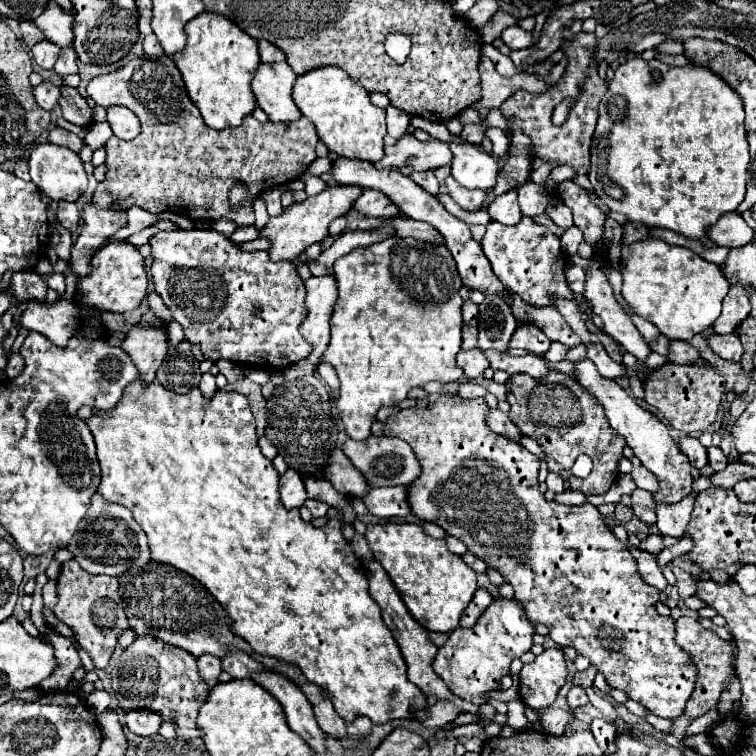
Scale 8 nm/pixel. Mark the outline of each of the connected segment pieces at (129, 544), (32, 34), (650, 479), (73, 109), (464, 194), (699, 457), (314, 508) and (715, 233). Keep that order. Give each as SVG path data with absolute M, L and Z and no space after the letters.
M99 494L91 498L91 508L87 516L81 520L79 530L71 538L67 550L73 554L79 566L89 574L121 576L129 568L145 568L151 562L147 536L135 522L133 514L125 506L107 502Z
M25 20L25 22L21 22L21 34L23 34L23 42L31 48L31 46L35 46L37 42L41 42L41 40L45 40L45 36L43 36L43 32L35 26L35 22L31 22L31 20Z
M639 466L639 468L633 468L631 470L631 476L637 484L637 488L643 488L643 490L649 490L649 492L657 492L657 476L653 476L645 466Z
M63 86L59 104L61 104L61 110L63 110L63 118L67 122L77 124L77 126L89 126L93 122L91 106L87 104L87 100L83 96L79 96L77 88Z
M451 176L445 180L445 184L447 184L447 190L449 190L449 196L451 196L463 210L477 212L477 210L483 208L483 202L485 202L485 196L487 196L485 190L469 190L469 188L463 188L463 186L457 184Z
M683 436L679 440L679 448L681 452L689 458L691 466L695 468L703 468L707 464L707 448L697 440L697 438L691 438L691 436Z
M307 498L305 500L305 506L309 508L309 512L313 514L313 518L321 518L321 516L325 516L327 514L327 510L329 510L329 506L327 504L323 504L321 500L311 500L311 498Z
M729 212L721 216L721 220L717 220L717 224L709 228L709 238L715 244L727 248L739 248L743 244L749 244L753 242L753 236L755 232L747 226L747 222L737 212Z

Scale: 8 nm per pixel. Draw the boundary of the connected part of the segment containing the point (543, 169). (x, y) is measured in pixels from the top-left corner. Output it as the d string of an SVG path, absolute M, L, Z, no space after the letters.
M543 162L535 167L531 174L531 180L536 184L543 185L548 175L556 166L553 162Z

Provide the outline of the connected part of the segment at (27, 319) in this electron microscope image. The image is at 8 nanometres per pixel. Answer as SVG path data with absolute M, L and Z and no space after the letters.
M67 286L61 300L47 306L37 300L29 300L21 316L21 326L47 336L57 346L67 346L67 340L79 326L79 308L73 302L75 288Z

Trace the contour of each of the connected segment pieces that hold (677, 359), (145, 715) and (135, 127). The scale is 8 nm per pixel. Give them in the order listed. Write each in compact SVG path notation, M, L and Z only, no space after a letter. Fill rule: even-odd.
M681 340L671 342L671 352L667 358L673 364L699 364L699 362L705 364L707 362L701 358L701 354L689 342L681 342Z
M129 710L127 716L125 716L125 724L137 736L151 736L159 730L163 720L161 720L161 716L157 716L157 712Z
M111 106L107 110L107 122L113 134L121 140L133 140L135 136L141 134L141 124L137 116L125 106Z

